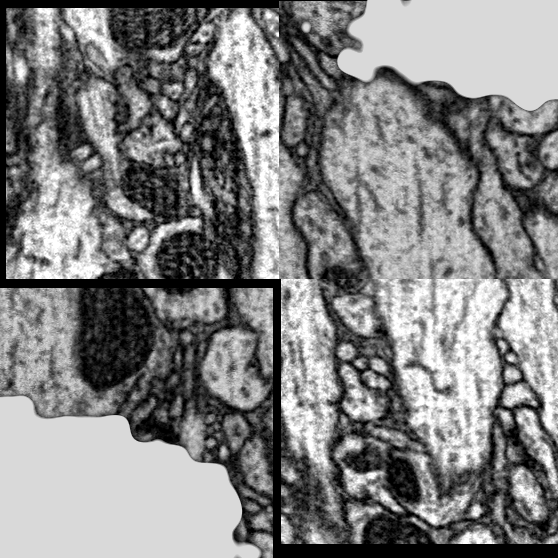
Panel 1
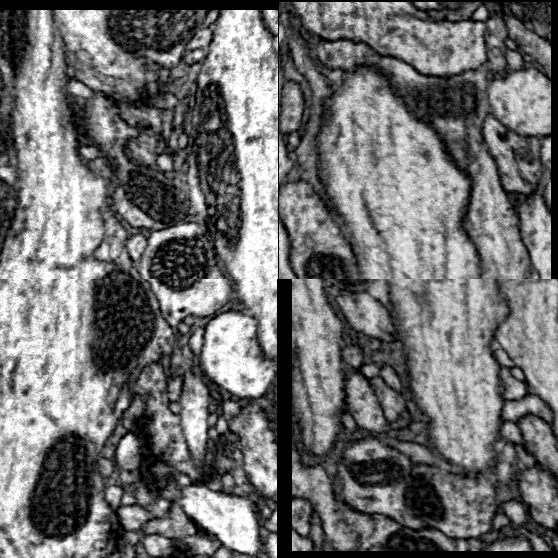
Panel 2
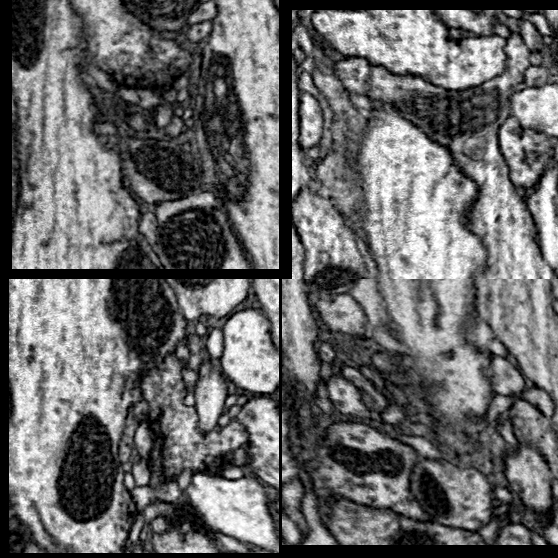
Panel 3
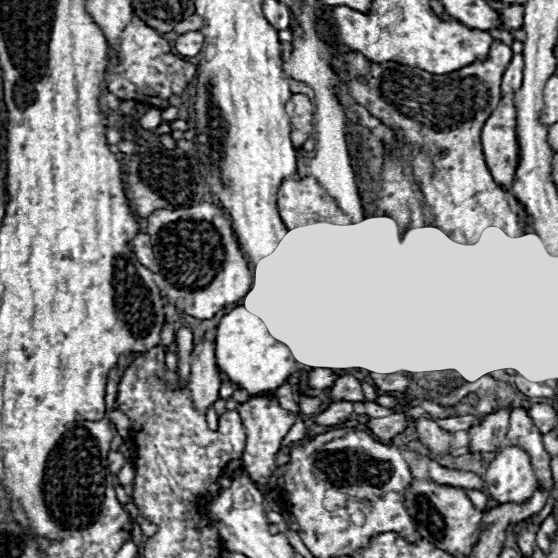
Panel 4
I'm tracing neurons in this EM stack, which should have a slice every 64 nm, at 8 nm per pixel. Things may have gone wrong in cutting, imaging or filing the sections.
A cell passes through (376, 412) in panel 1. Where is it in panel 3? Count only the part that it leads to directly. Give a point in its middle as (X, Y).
(345, 397)

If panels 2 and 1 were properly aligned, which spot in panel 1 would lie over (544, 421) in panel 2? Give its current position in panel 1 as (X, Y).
(533, 407)

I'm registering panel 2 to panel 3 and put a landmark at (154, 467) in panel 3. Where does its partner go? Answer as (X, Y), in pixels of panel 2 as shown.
(144, 481)

